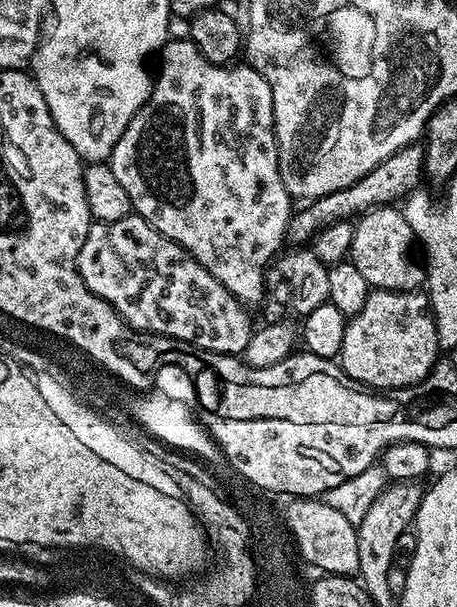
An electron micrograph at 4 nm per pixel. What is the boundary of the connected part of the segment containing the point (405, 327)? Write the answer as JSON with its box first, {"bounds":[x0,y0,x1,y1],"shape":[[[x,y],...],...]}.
{"bounds":[337,289,441,391],"shape":[[[372,289],[365,307],[355,317],[350,318],[345,327],[345,343],[341,343],[337,361],[354,381],[360,381],[368,389],[386,391],[388,389],[410,389],[421,383],[431,373],[432,367],[441,356],[441,346],[435,317],[431,313],[431,302],[423,291],[398,293],[384,289]]]}

